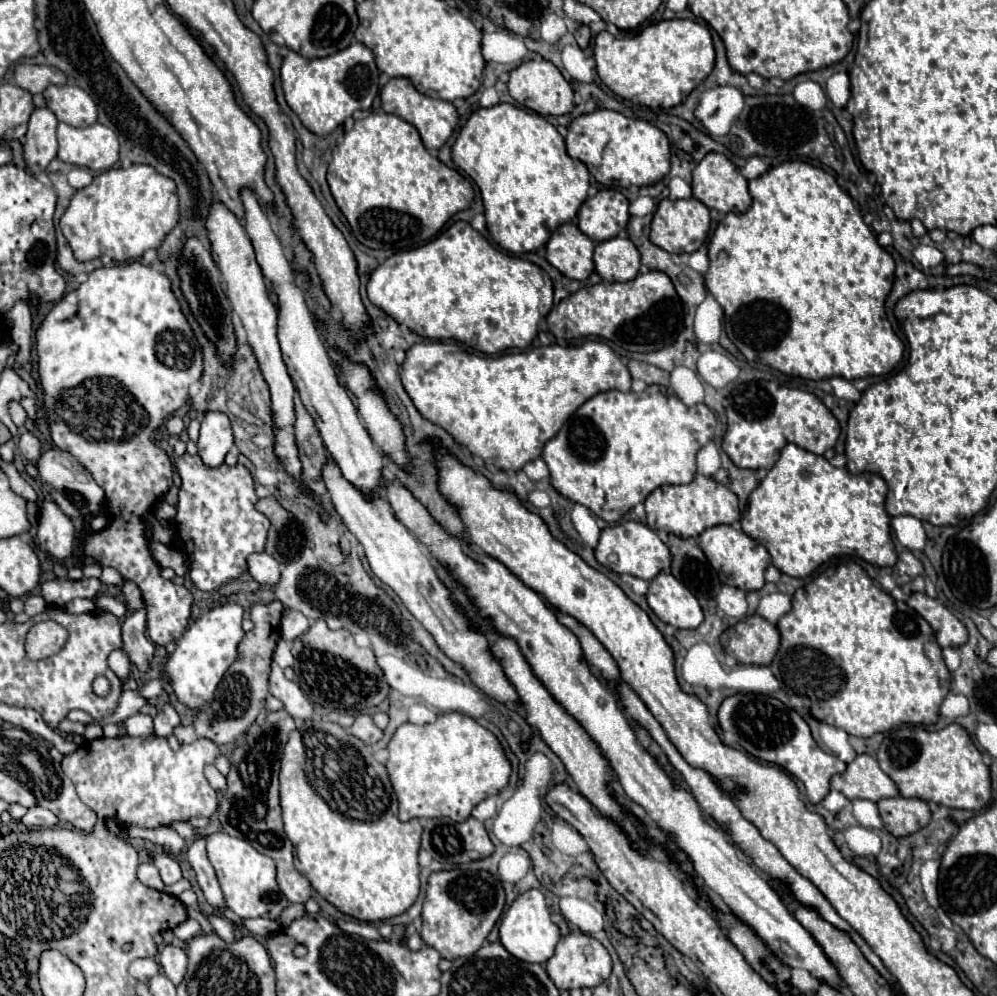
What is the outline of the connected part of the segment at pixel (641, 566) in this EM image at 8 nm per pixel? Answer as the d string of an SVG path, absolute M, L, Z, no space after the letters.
M633 520L617 526L607 526L605 530L601 530L601 538L595 548L595 558L617 574L631 574L647 582L653 580L661 570L667 570L671 564L671 552L655 534L655 530Z

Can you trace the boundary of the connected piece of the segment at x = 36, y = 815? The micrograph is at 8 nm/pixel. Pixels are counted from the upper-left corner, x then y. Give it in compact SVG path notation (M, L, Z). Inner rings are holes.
M33 806L29 808L29 812L21 818L21 822L25 826L31 826L31 828L53 828L59 824L59 818L47 810L47 808L41 808L41 806Z

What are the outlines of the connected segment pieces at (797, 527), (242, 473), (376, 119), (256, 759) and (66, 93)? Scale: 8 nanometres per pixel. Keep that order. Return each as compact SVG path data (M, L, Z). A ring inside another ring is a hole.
M787 444L781 450L777 464L751 492L749 508L741 518L741 526L749 538L755 538L767 548L773 566L793 578L805 578L819 564L841 554L863 558L875 566L893 566L897 562L897 554L891 542L891 518L885 512L885 494L887 484L879 474L849 474L845 468L831 466L823 456L811 454L795 444Z
M183 454L175 460L175 468L183 480L179 488L175 526L179 544L189 556L189 576L197 588L215 590L247 570L245 558L249 554L263 552L269 520L255 510L257 496L253 478L243 464L207 468L199 456Z
M371 114L363 120L355 120L353 130L347 132L345 140L333 148L327 182L355 238L373 250L391 248L401 252L419 248L429 238L433 238L453 214L465 210L473 200L471 182L463 178L457 170L447 168L443 162L433 158L425 150L415 126L393 114Z
M285 710L271 712L263 722L263 732L255 738L255 742L251 746L249 742L243 742L233 750L231 770L227 774L229 788L221 792L223 796L217 808L217 818L223 832L251 842L251 846L255 846L261 854L275 860L277 884L289 902L305 902L311 896L311 884L293 866L293 846L283 834L279 806L279 764L283 758L283 746L287 744L291 730L295 730L295 722Z
M49 86L45 92L47 108L57 116L57 120L81 128L97 120L97 106L93 98L79 86Z

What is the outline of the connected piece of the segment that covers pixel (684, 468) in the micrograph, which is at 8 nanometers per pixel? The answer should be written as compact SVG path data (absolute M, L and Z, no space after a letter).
M657 384L647 386L641 394L637 394L637 392L607 390L607 392L601 392L601 394L593 396L593 398L589 398L589 400L563 424L563 428L559 430L559 434L557 434L555 438L551 438L551 440L545 444L545 448L543 448L543 460L547 462L547 466L549 466L549 470L551 470L551 484L553 484L553 488L555 488L559 494L563 494L565 498L569 498L569 500L573 500L573 502L577 502L577 504L583 504L583 506L589 508L595 516L599 516L601 520L613 524L613 522L619 522L619 520L623 518L623 514L627 514L635 504L643 502L655 488L665 486L665 484L687 484L687 482L691 482L693 476L695 476L695 454L713 438L713 434L715 434L715 424L717 424L717 420L715 420L713 412L711 412L705 404L697 404L697 406L691 406L691 408L689 408L689 406L685 406L677 396L667 396L665 388L663 388L663 386L657 386Z

